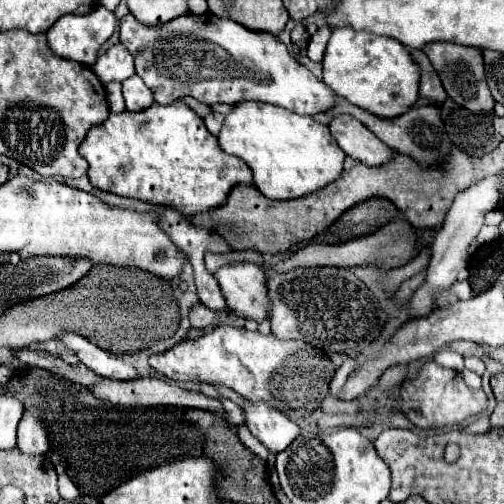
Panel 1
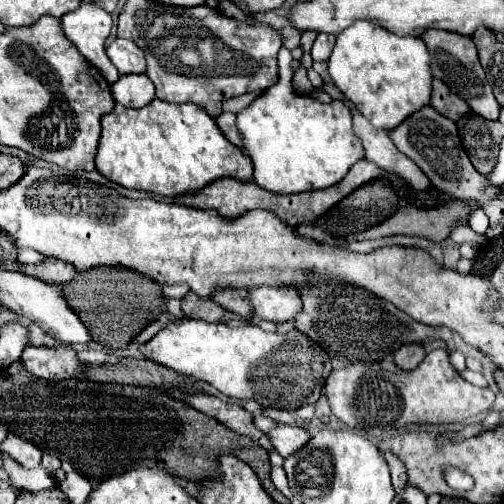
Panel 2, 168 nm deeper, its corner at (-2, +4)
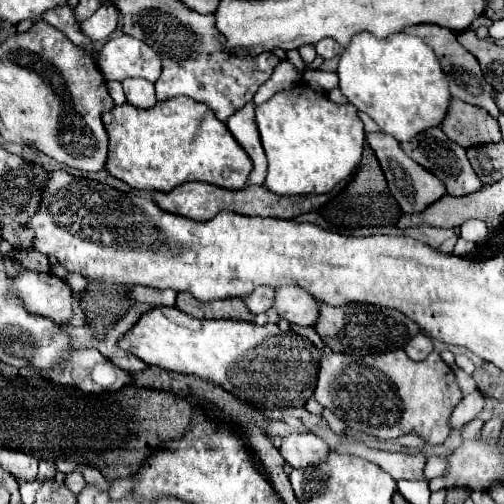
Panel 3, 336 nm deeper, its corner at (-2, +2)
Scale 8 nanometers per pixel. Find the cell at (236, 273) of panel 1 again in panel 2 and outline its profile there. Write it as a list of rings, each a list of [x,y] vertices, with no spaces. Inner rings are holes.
[[[259,285],[251,287],[249,301],[253,307],[253,315],[273,323],[285,323],[301,311],[301,299],[291,287],[283,285]]]

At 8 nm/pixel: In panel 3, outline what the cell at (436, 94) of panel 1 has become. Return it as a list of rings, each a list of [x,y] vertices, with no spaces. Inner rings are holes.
[[[457,99],[451,101],[441,129],[463,149],[499,143],[503,139],[497,119],[493,119],[485,109]]]

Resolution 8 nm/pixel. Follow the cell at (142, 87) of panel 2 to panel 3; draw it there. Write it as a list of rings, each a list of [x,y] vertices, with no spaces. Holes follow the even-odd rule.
[[[125,79],[121,85],[123,85],[125,97],[131,105],[135,105],[139,109],[149,109],[157,103],[153,83],[145,81],[145,79]]]

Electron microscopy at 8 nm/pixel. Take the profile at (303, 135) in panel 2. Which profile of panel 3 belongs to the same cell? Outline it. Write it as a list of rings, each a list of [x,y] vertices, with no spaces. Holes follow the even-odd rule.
[[[307,83],[275,93],[257,107],[257,127],[269,159],[265,185],[275,195],[327,193],[347,179],[361,161],[363,123],[353,105],[337,105],[325,93],[313,91]]]

